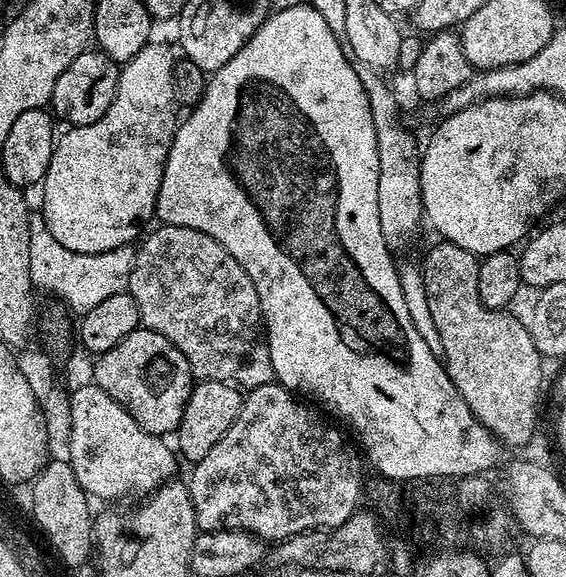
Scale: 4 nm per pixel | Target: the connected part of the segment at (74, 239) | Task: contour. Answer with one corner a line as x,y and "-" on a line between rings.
157,39
120,66
121,74
115,91
115,99
106,113
90,125
74,125
66,128
65,134
56,138
51,163
45,172
39,213
55,237
71,251
99,253
123,248
136,242
137,228
148,217
154,216
157,208
157,192
163,179
165,160
179,124
177,88
173,82
175,56

